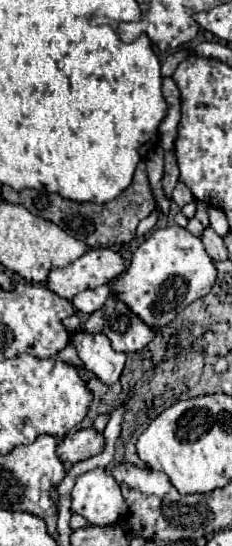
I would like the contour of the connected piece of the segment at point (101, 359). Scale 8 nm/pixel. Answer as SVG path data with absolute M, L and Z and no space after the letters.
M78 331L72 337L72 345L76 347L84 367L94 371L100 381L104 381L106 385L112 385L118 381L124 369L126 353L114 351L110 345L110 339L104 333Z

